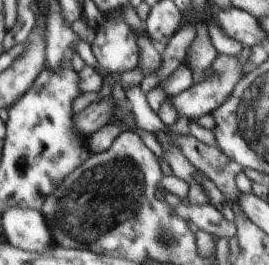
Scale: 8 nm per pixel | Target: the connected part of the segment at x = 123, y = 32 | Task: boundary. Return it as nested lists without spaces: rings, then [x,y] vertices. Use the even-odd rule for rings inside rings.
[[[107,19],[96,34],[92,51],[100,70],[122,75],[138,67],[140,47],[136,35],[128,23]]]

